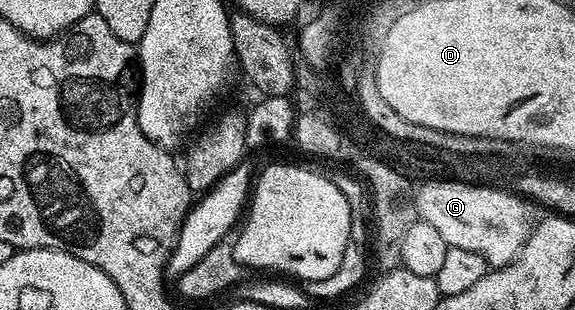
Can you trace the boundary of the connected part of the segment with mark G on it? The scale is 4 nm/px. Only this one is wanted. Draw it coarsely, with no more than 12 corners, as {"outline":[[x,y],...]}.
{"outline":[[446,179],[420,211],[449,247],[492,269],[519,257],[528,199]]}

